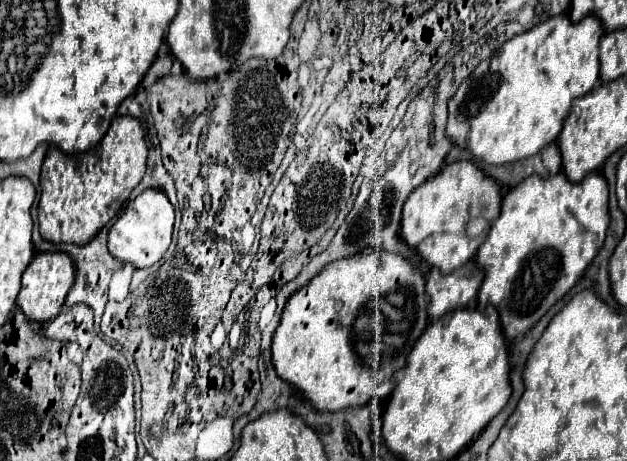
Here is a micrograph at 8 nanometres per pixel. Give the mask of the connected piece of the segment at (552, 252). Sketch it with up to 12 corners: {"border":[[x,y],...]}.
{"border":[[605,178],[511,188],[477,250],[507,340],[575,286],[609,226]]}

